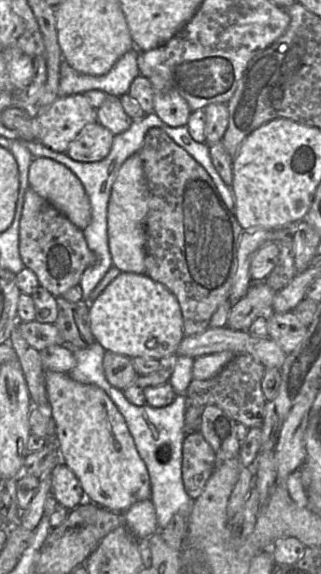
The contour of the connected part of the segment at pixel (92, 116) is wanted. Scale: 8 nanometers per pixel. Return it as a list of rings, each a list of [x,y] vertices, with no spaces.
[[[84,94],[58,96],[35,117],[38,123],[37,141],[58,153],[66,153],[86,125],[99,122],[97,110]]]

